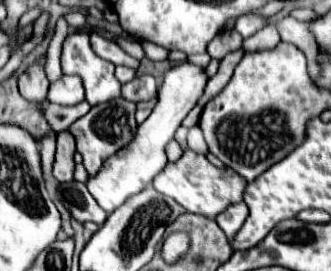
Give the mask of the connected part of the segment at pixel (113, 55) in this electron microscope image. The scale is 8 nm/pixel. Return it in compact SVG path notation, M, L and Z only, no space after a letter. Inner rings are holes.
M91 33L91 47L93 47L93 51L99 57L111 61L113 65L125 65L125 67L133 67L133 69L139 67L139 61L137 59L133 59L131 55L127 55L117 43L107 41L107 39L99 37L97 33Z

